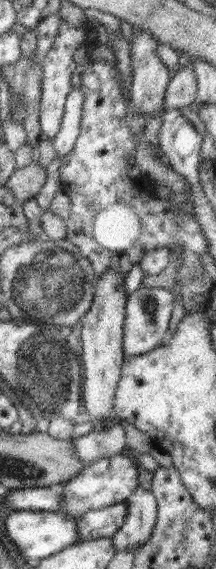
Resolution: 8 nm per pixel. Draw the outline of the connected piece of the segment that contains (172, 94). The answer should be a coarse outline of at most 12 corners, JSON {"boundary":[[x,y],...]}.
{"boundary":[[183,67],[169,81],[165,108],[187,109],[198,95],[197,76]]}

